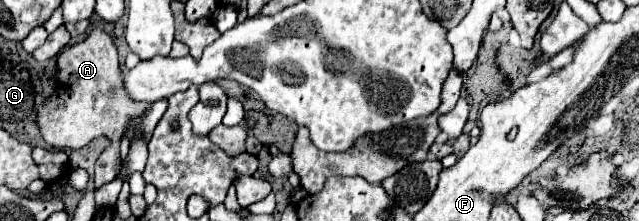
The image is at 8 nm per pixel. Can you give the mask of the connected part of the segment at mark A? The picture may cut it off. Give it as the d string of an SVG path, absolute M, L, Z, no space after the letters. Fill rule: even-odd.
M93 29L85 41L63 51L57 65L61 83L59 95L51 95L49 103L39 107L37 123L45 141L55 149L81 149L99 135L107 135L111 139L111 147L107 147L96 161L94 183L98 189L100 182L109 183L120 173L119 139L129 121L139 117L149 105L147 102L135 102L125 93L117 49L103 29Z

